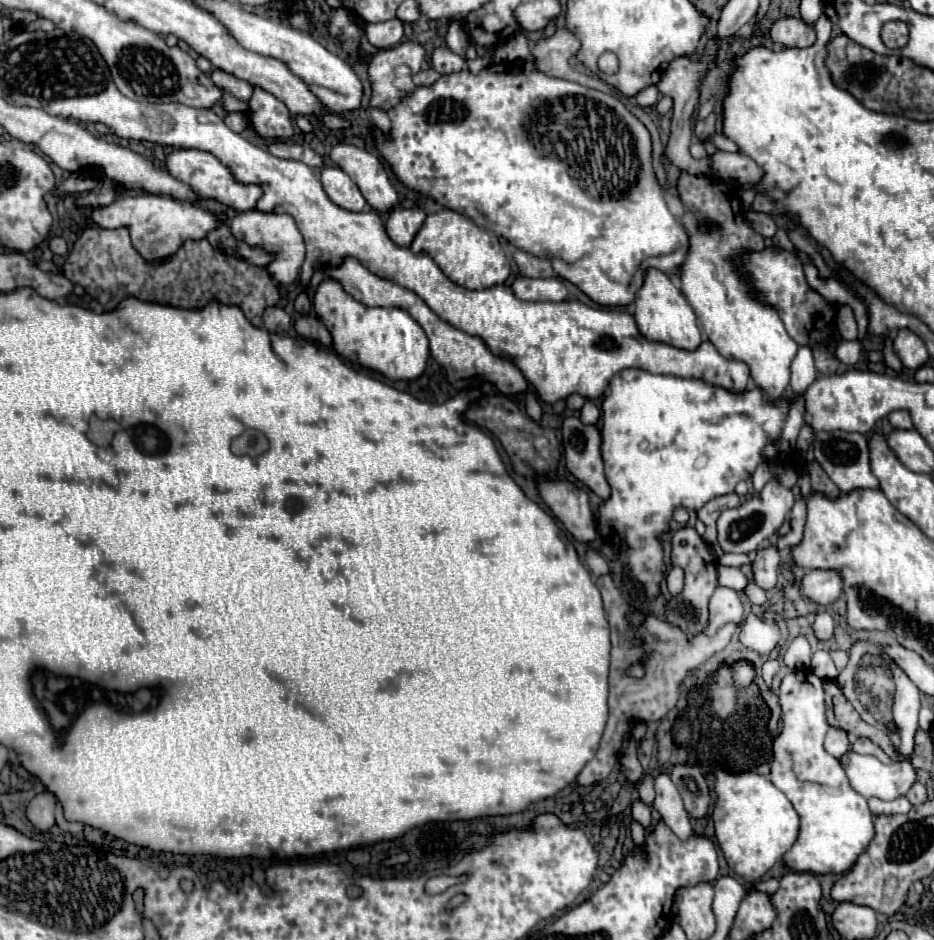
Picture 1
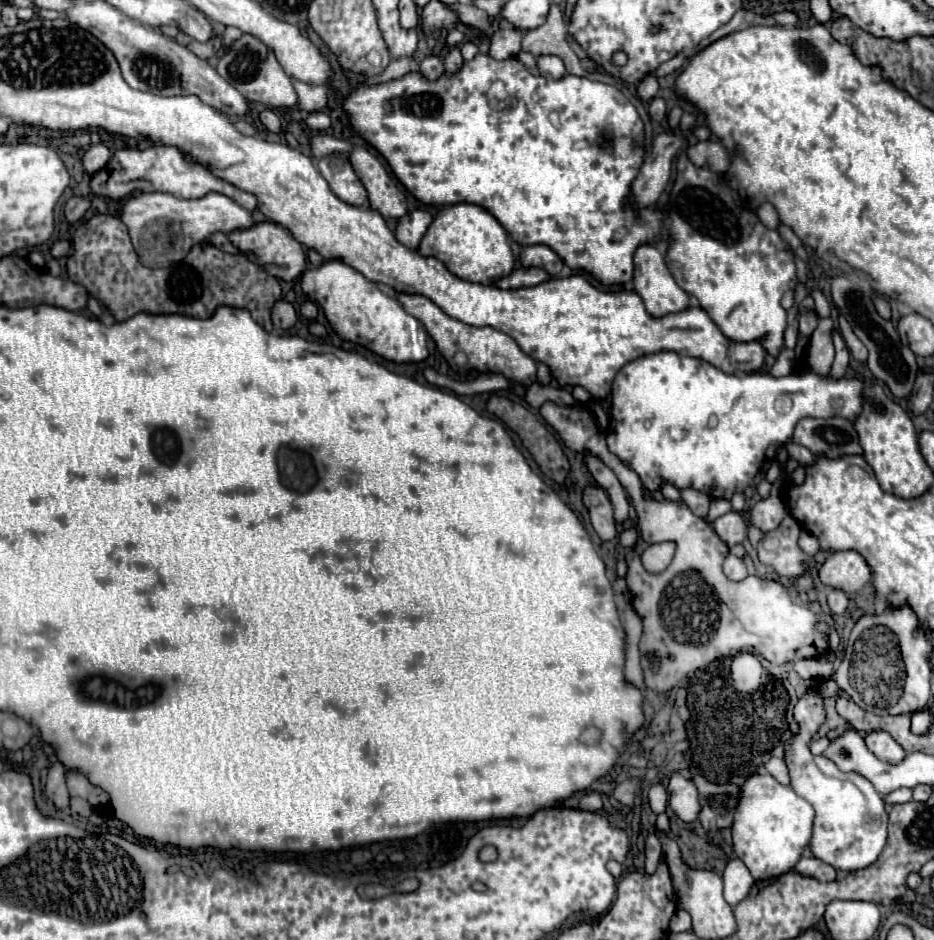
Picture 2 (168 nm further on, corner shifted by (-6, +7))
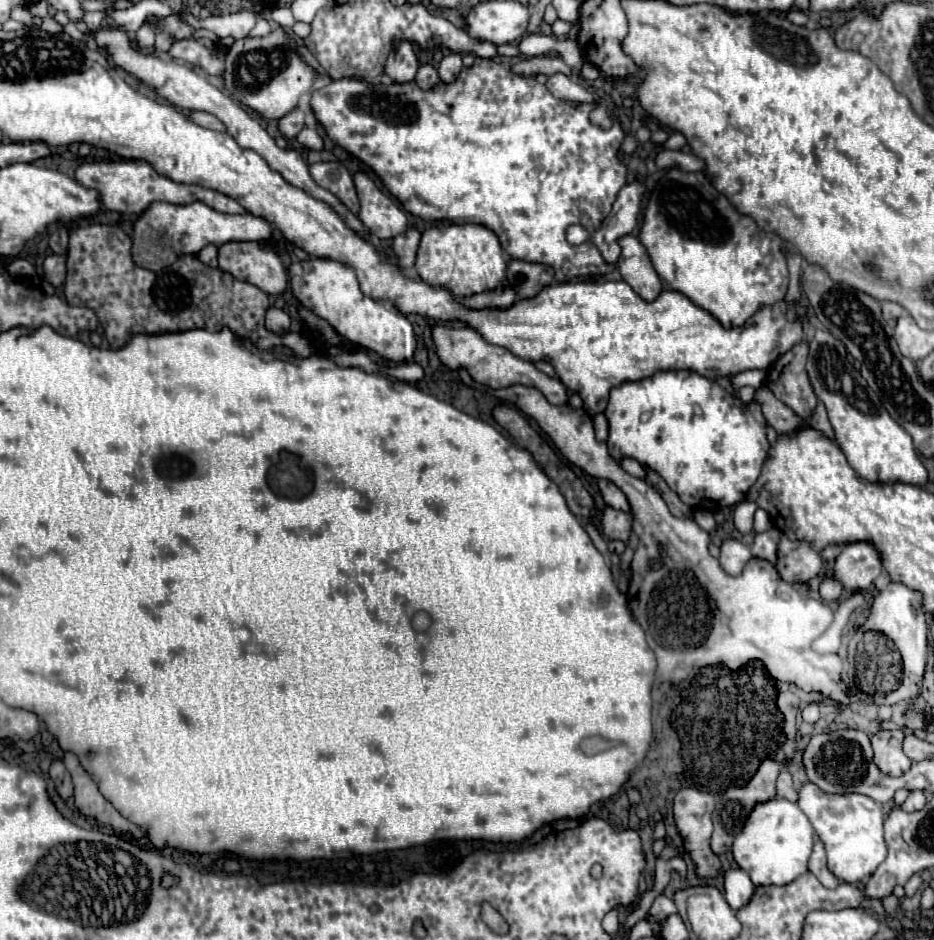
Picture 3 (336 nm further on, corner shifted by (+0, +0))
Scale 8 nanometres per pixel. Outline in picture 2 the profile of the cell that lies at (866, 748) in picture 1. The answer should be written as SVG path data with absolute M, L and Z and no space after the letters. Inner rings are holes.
M869 732L865 736L865 742L867 742L867 748L883 762L889 762L889 764L897 764L901 762L907 752L893 740L893 736L889 732Z

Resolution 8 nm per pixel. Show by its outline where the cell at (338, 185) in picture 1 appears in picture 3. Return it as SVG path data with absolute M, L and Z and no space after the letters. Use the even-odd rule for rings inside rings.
M323 161L323 163L311 165L309 171L317 185L331 191L349 211L359 213L359 199L355 193L352 175L341 163Z

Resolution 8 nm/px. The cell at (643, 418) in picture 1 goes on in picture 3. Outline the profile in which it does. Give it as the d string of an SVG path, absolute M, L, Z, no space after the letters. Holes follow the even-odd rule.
M657 371L651 377L625 381L613 387L605 417L609 421L607 447L611 457L617 463L623 457L631 457L641 465L647 465L665 479L683 503L695 507L695 511L719 511L743 501L747 491L759 479L769 451L769 423L761 411L761 403L749 401L745 405L739 397L727 393L723 387L695 371Z

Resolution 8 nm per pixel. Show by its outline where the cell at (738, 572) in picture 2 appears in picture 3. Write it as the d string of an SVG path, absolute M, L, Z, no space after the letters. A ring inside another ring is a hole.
M729 539L729 541L723 541L723 545L721 545L719 563L727 575L741 575L745 563L751 557L753 555L751 555L749 547L745 547L743 543L739 543L735 539Z

